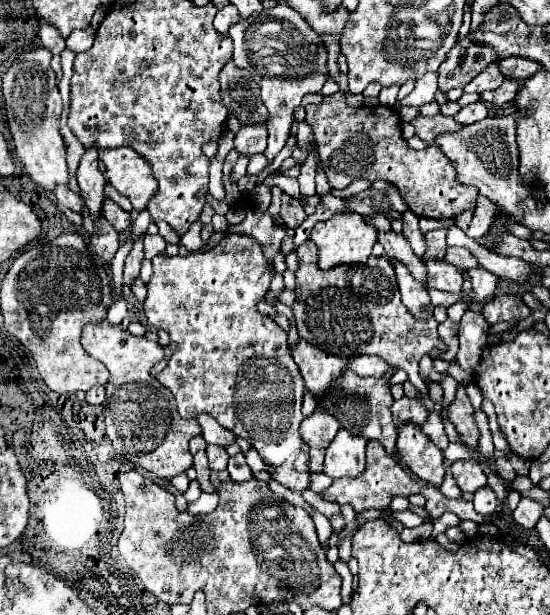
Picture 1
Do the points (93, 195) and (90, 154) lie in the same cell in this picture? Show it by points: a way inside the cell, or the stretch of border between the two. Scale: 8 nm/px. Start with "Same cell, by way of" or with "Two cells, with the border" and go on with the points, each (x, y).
Same cell, by way of (98, 184), (87, 170)

